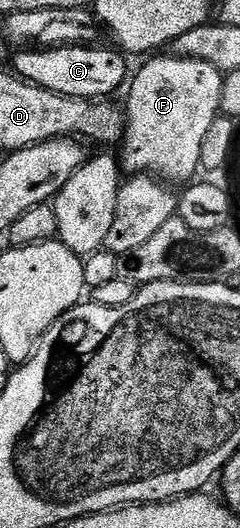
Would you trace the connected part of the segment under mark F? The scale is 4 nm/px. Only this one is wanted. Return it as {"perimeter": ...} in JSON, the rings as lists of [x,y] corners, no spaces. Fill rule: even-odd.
{"perimeter":[[[154,55],[147,65],[138,69],[129,82],[130,98],[124,104],[124,136],[120,142],[120,165],[130,175],[153,175],[163,182],[186,183],[194,172],[199,172],[202,160],[200,147],[204,147],[204,135],[208,127],[220,116],[222,107],[222,82],[224,74],[204,59],[175,55]]]}

